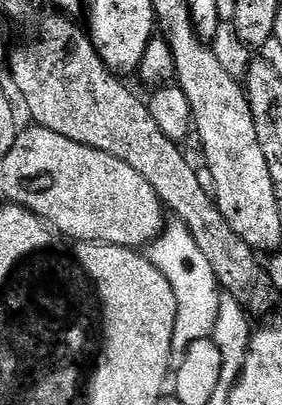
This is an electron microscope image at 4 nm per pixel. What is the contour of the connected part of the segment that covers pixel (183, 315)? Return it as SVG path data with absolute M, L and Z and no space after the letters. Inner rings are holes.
M180 224L166 225L159 237L147 247L147 257L163 276L167 276L167 284L175 292L177 301L177 323L173 329L173 341L178 347L187 348L193 342L209 338L216 326L219 316L222 289L217 284L217 277L208 262L207 256L195 244L195 239L187 228Z

